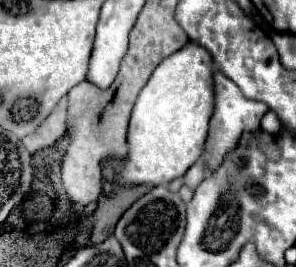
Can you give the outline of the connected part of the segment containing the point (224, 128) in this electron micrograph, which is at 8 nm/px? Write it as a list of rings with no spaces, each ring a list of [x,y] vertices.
[[[217,70],[213,72],[213,84],[215,84],[215,108],[213,108],[213,116],[211,116],[211,128],[209,128],[209,136],[207,136],[207,144],[205,144],[205,154],[201,158],[203,164],[207,166],[207,174],[211,174],[217,166],[223,164],[225,156],[233,148],[237,148],[243,134],[257,132],[261,128],[261,118],[269,110],[265,104],[243,96],[243,92],[237,88],[237,84],[233,84],[229,78],[221,76],[221,72],[217,72]]]

